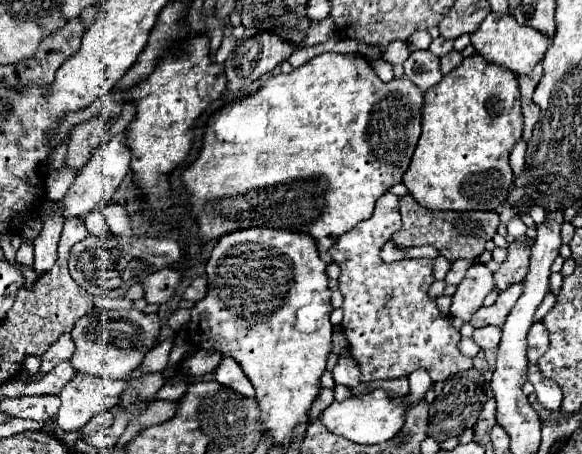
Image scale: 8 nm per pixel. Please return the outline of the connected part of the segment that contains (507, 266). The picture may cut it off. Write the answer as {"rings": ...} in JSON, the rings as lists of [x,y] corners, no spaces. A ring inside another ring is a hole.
{"rings":[[[528,228],[526,236],[518,238],[518,242],[510,244],[506,260],[494,272],[494,282],[496,282],[498,290],[504,290],[512,284],[522,282],[522,276],[526,276],[526,264],[528,264],[528,254],[530,254],[530,246],[524,246],[522,242],[524,242],[524,238],[534,240],[534,236],[536,236],[536,228]]]}

